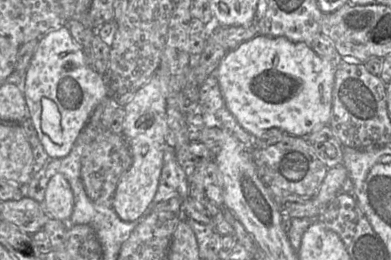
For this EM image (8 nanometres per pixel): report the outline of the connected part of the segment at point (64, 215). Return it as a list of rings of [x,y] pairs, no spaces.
[[[57,173],[49,180],[42,204],[50,217],[68,223],[74,208],[74,196],[62,174]]]

